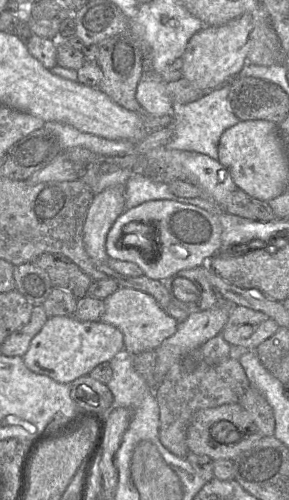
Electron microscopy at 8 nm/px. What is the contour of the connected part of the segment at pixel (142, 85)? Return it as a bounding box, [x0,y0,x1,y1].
[135,71,172,115]

